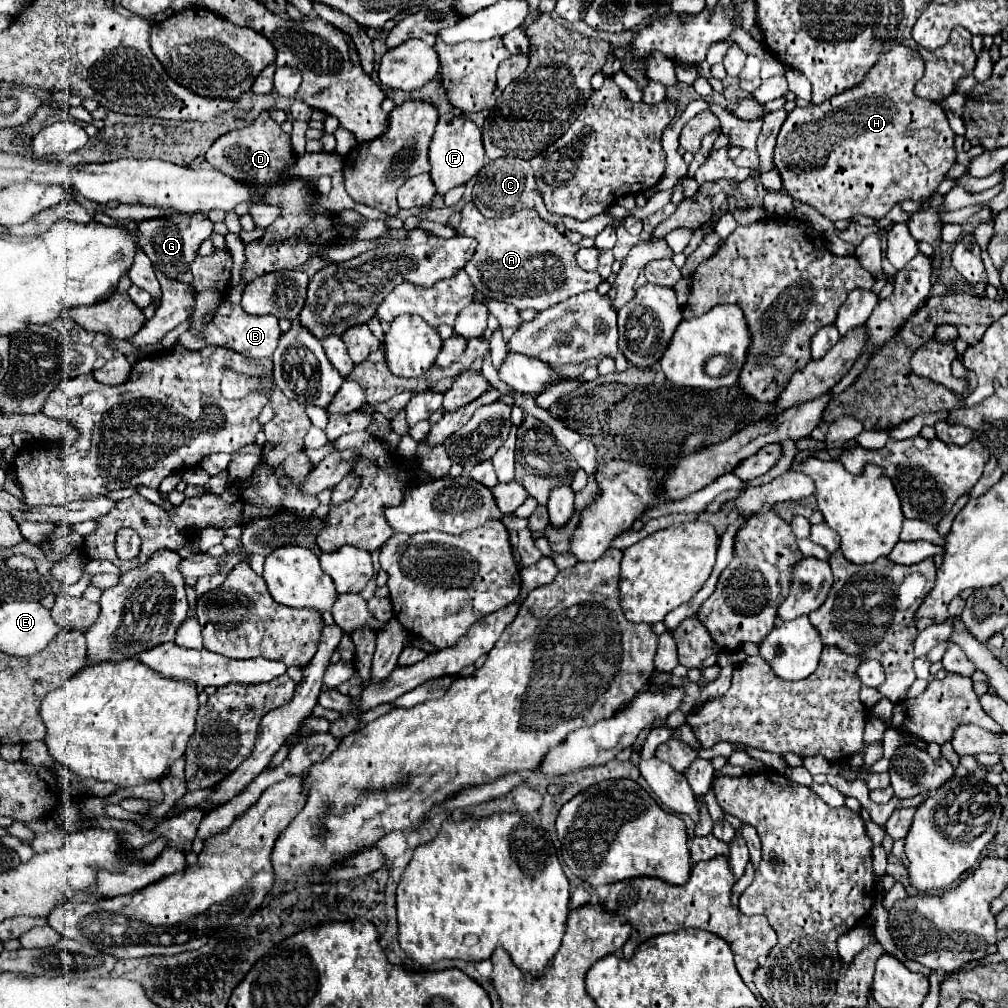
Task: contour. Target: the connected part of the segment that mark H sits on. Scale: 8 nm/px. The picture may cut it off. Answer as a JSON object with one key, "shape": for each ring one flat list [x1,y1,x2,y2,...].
{"shape":[[893,45,887,53,881,53,879,59,875,61,875,65,867,71,867,75,863,77,863,81,851,89,845,89,843,93,831,97,829,101,821,103,821,105,811,105,807,109,793,109,789,113,789,117,785,119,781,131,779,131,779,137,777,137,777,145,775,145,775,155,773,155,773,165,775,169,779,171,781,175,781,181,783,181,783,191,789,193,795,201,799,203,805,203,805,205,811,205,815,207,823,217,831,219,831,221,837,221,837,219,849,219,853,215,865,215,865,217,871,217,875,221,883,219,893,205,905,201,905,199,911,199,911,201,925,201,929,197,933,197,937,193,937,187,941,185,941,181,945,179,947,171,951,169,951,165,955,163,955,145,953,145,953,139,955,139,955,133,951,131,949,123,947,123,947,117,945,117,945,111,939,103,933,103,933,101,927,101,927,99,919,99,915,93,913,93,913,87,915,83,923,77,923,57,911,49,911,47,905,47,905,45]]}

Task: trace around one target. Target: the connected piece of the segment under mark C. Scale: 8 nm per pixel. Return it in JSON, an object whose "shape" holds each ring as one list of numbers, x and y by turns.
{"shape":[[501,157,495,161,487,161,483,169,475,177,475,187,473,187,473,205,491,219,497,217,507,217,515,211,521,209,537,209,541,217,547,217,547,209,543,205,541,193,537,191,535,177,531,173,531,167,523,159,511,159,511,157]]}

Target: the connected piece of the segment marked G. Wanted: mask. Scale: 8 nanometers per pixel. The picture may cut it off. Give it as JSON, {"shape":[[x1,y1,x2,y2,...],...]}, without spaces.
{"shape":[[173,213,155,219,143,219,139,223,139,233,147,257,171,279,177,279,177,273,189,271,191,261,197,257,199,245,213,233,213,223,205,213]]}

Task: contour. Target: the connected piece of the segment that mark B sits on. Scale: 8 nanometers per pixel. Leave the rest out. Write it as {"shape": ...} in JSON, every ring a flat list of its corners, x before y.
{"shape":[[223,303,219,305,213,321,209,323,207,327,207,335,203,337,195,337,195,335,189,335,183,333,179,335,179,339,175,341,175,345,183,347,183,349,201,349,205,345,221,345,221,347,227,347,227,349,233,349,237,353,241,353,243,357,271,357,273,351,277,349,277,343,279,343,279,337,281,337,281,331,279,331,279,321,277,317,273,315,249,315,243,311,241,305,233,305,233,303]]}

